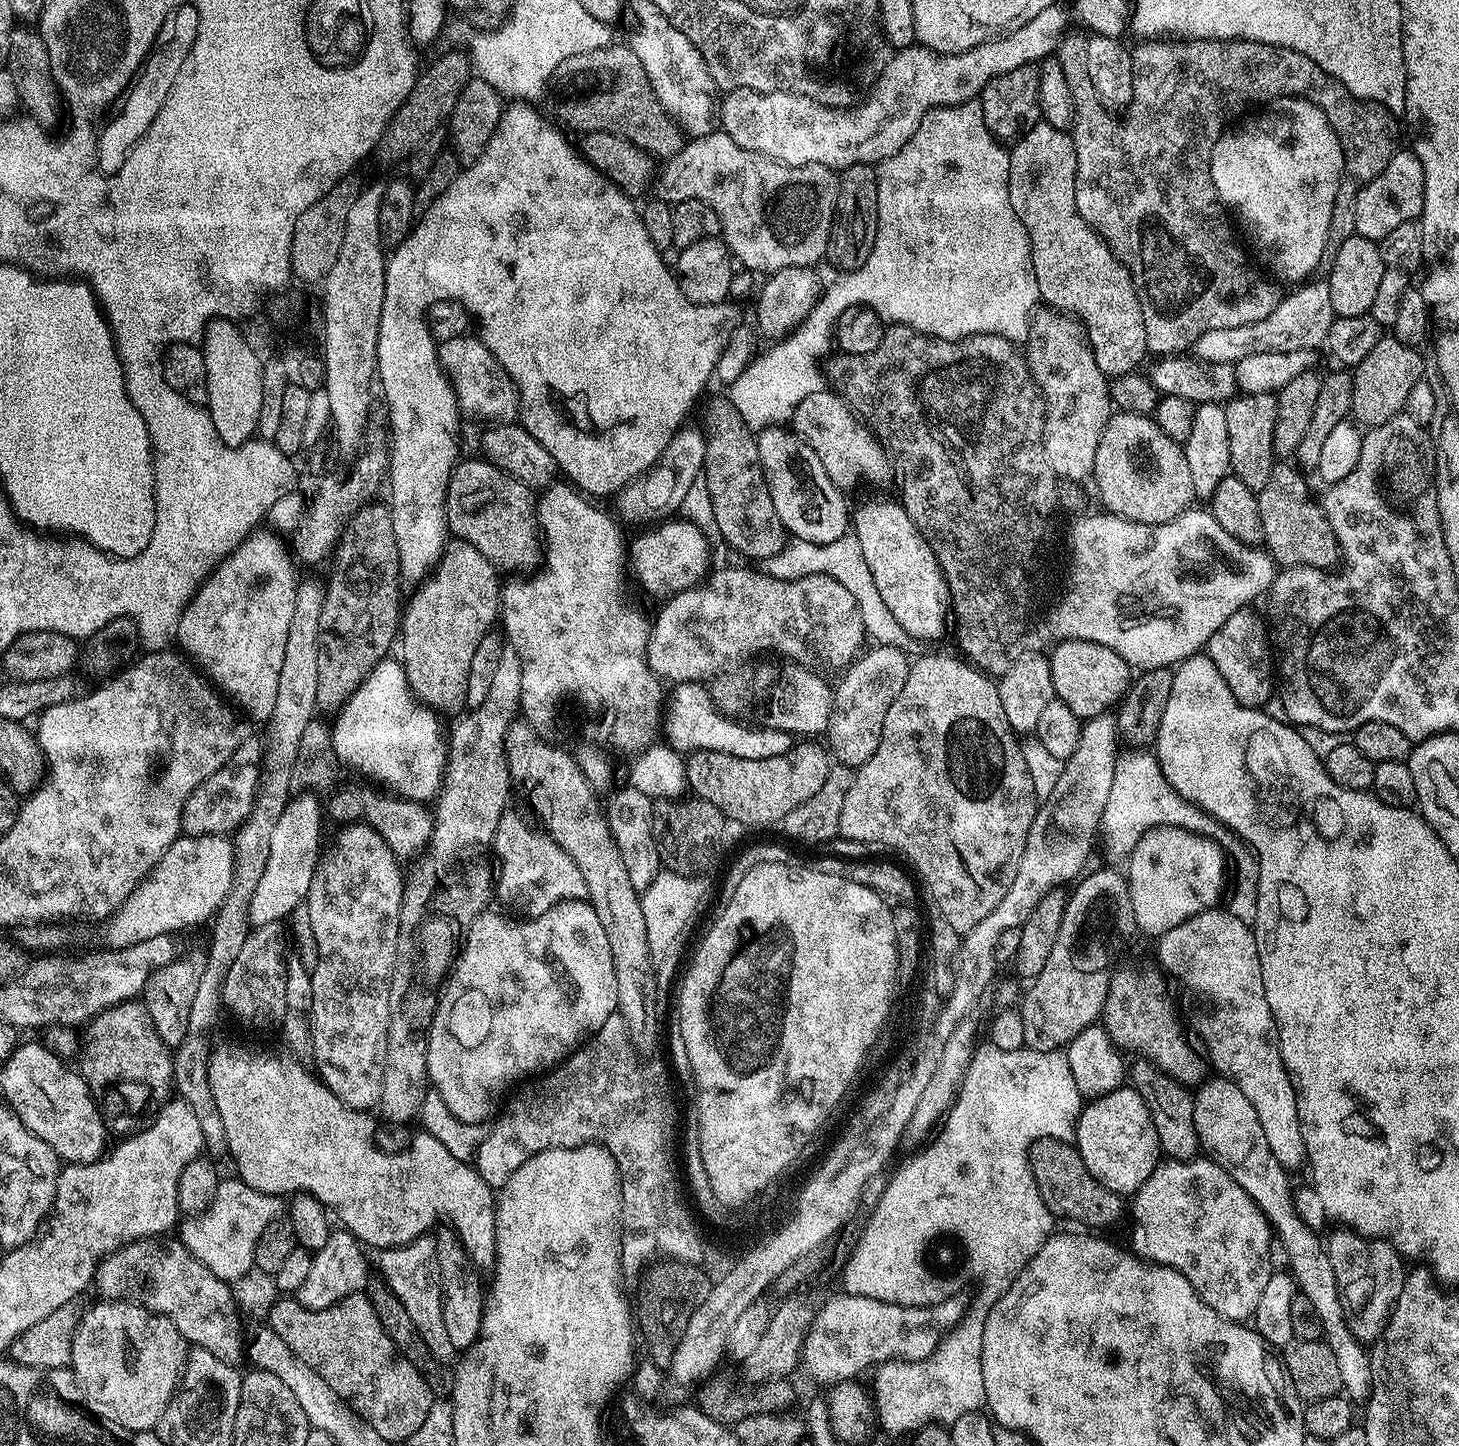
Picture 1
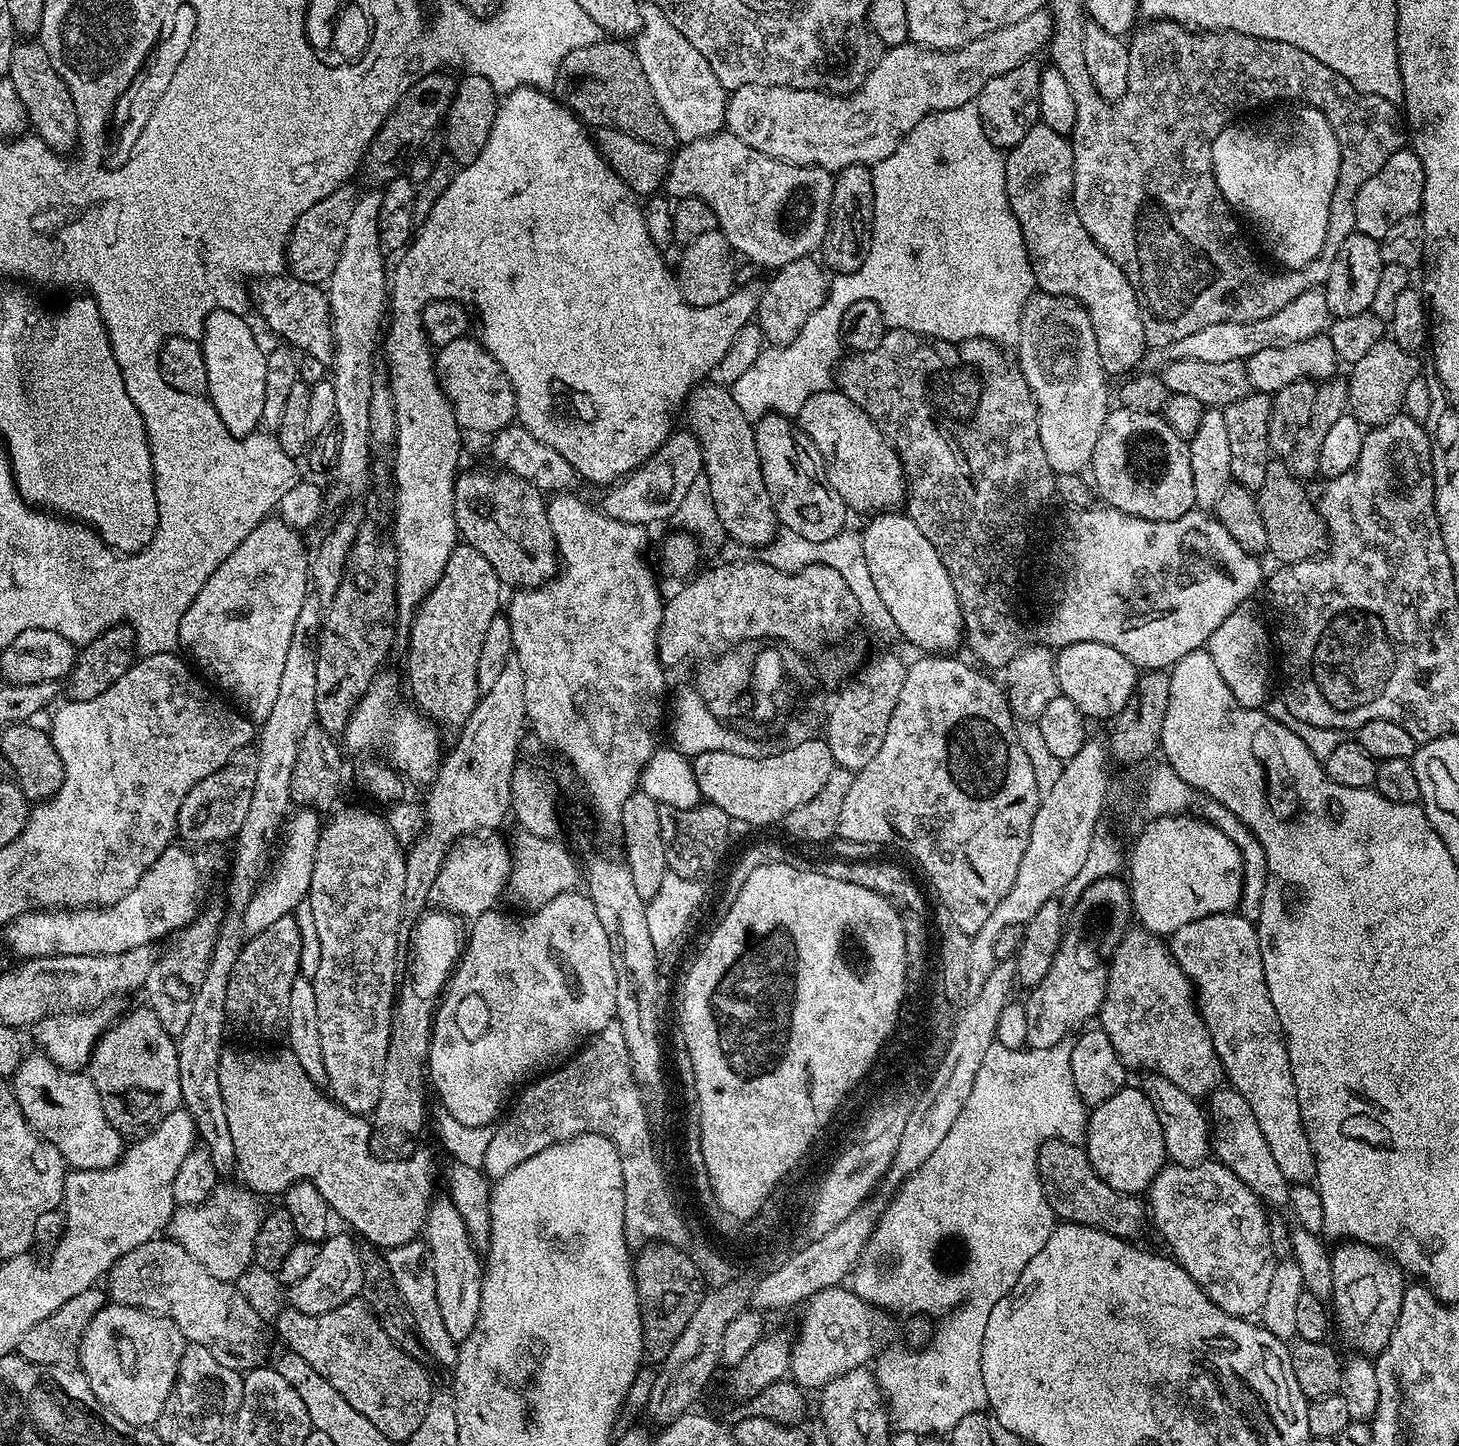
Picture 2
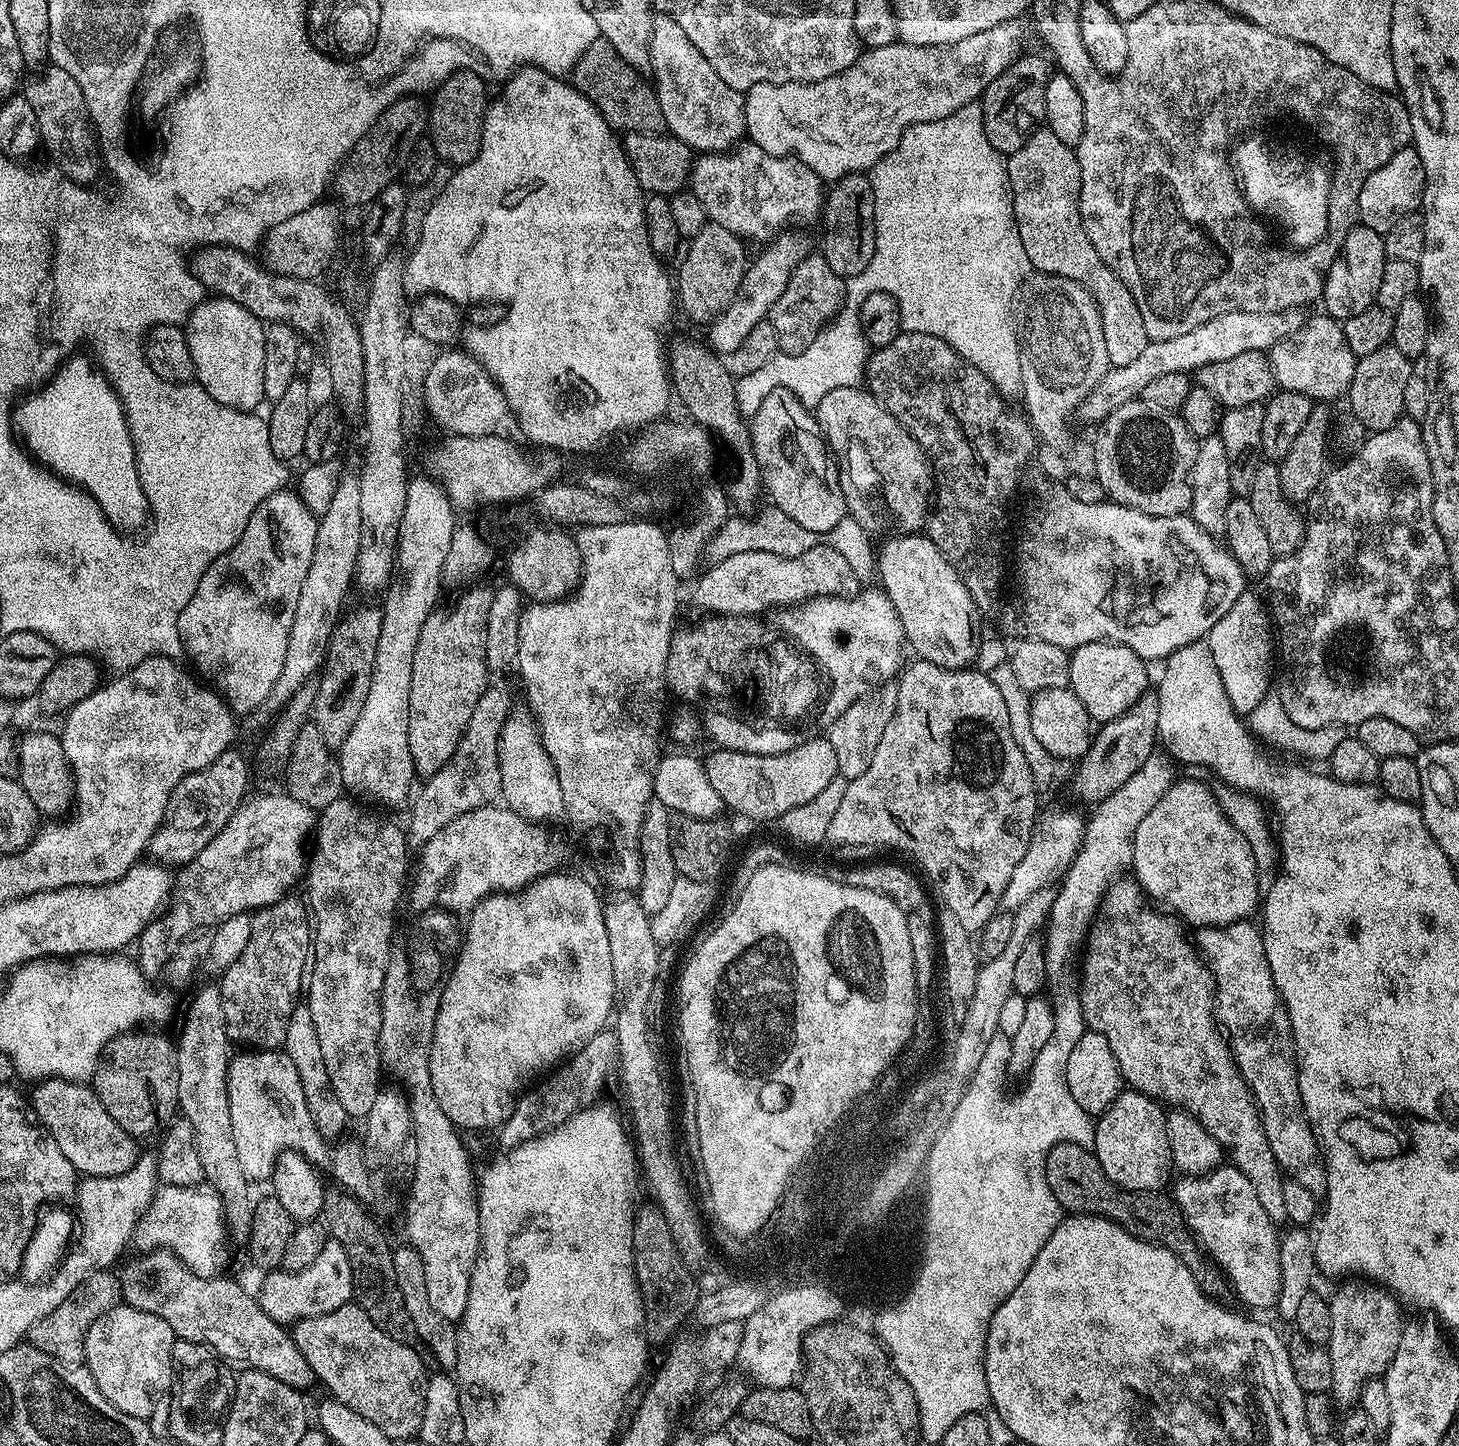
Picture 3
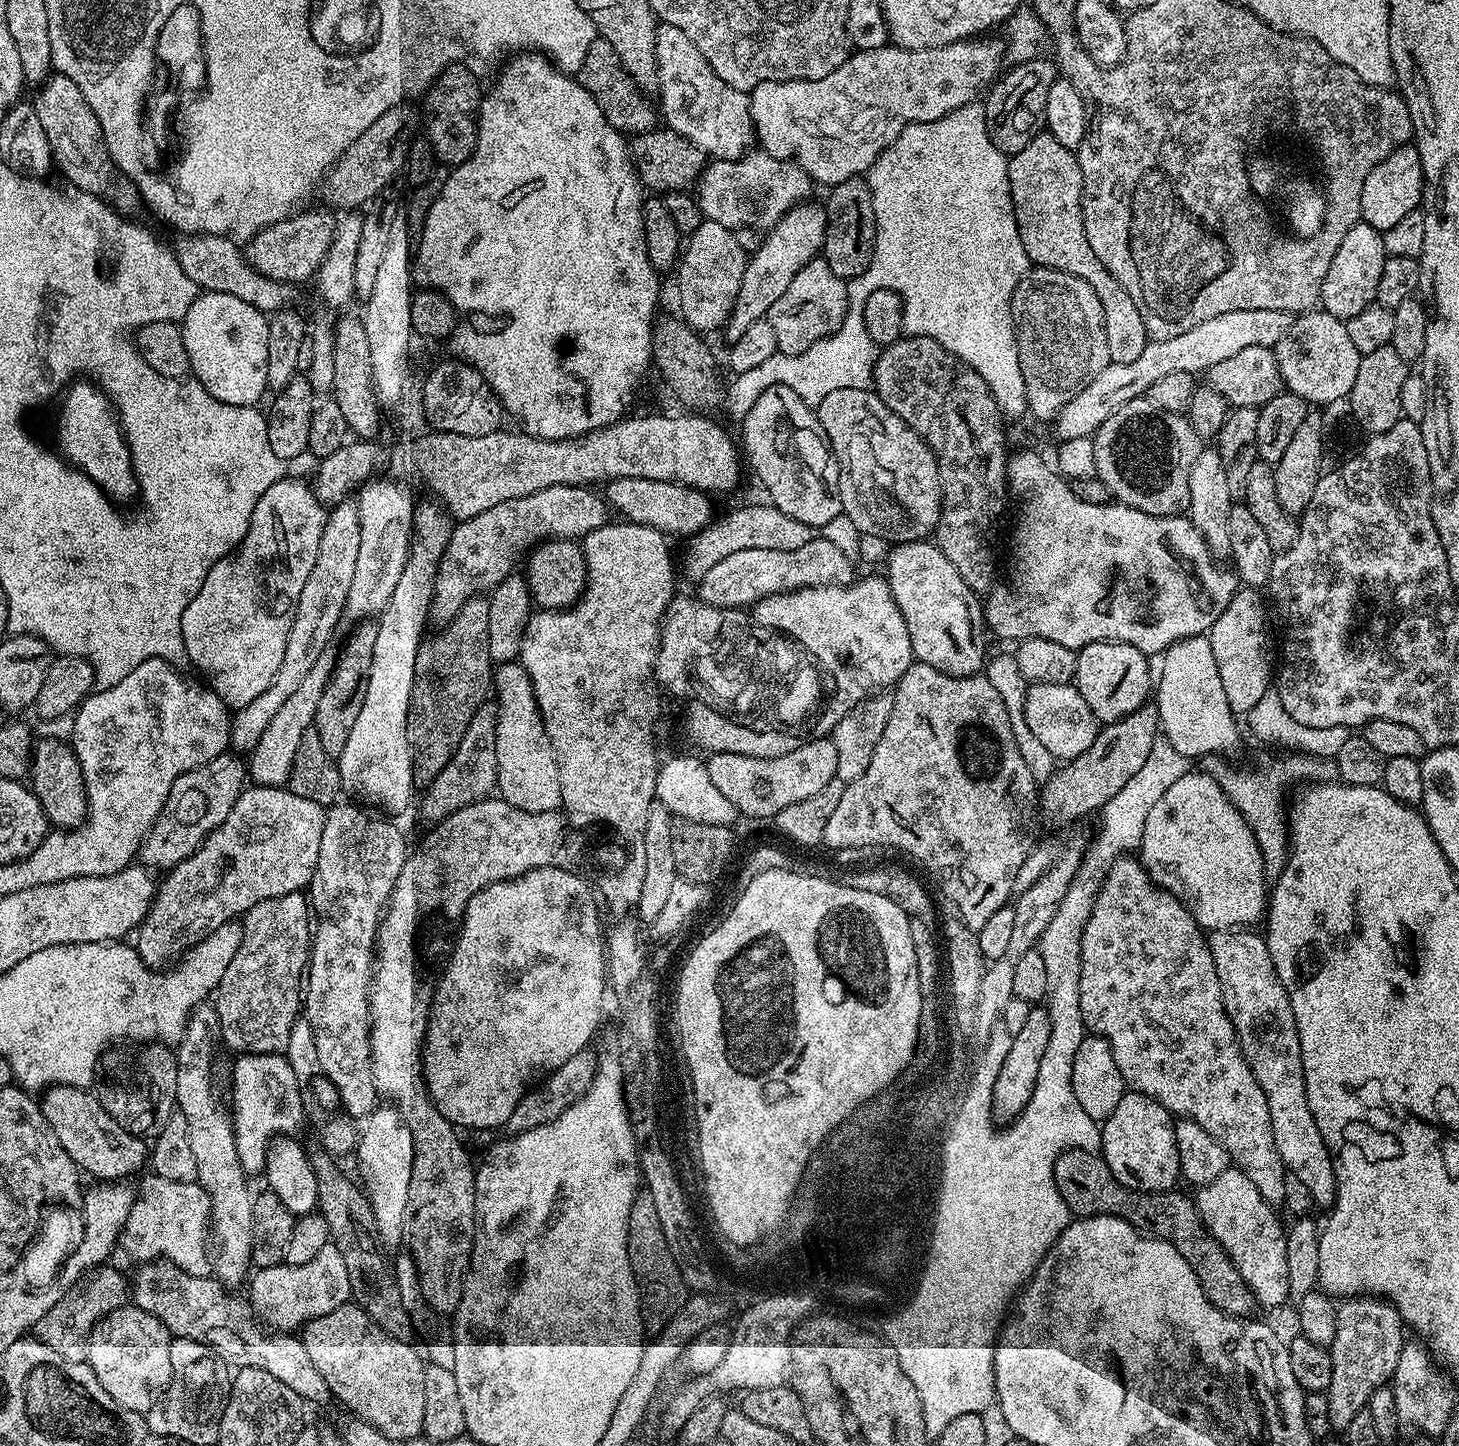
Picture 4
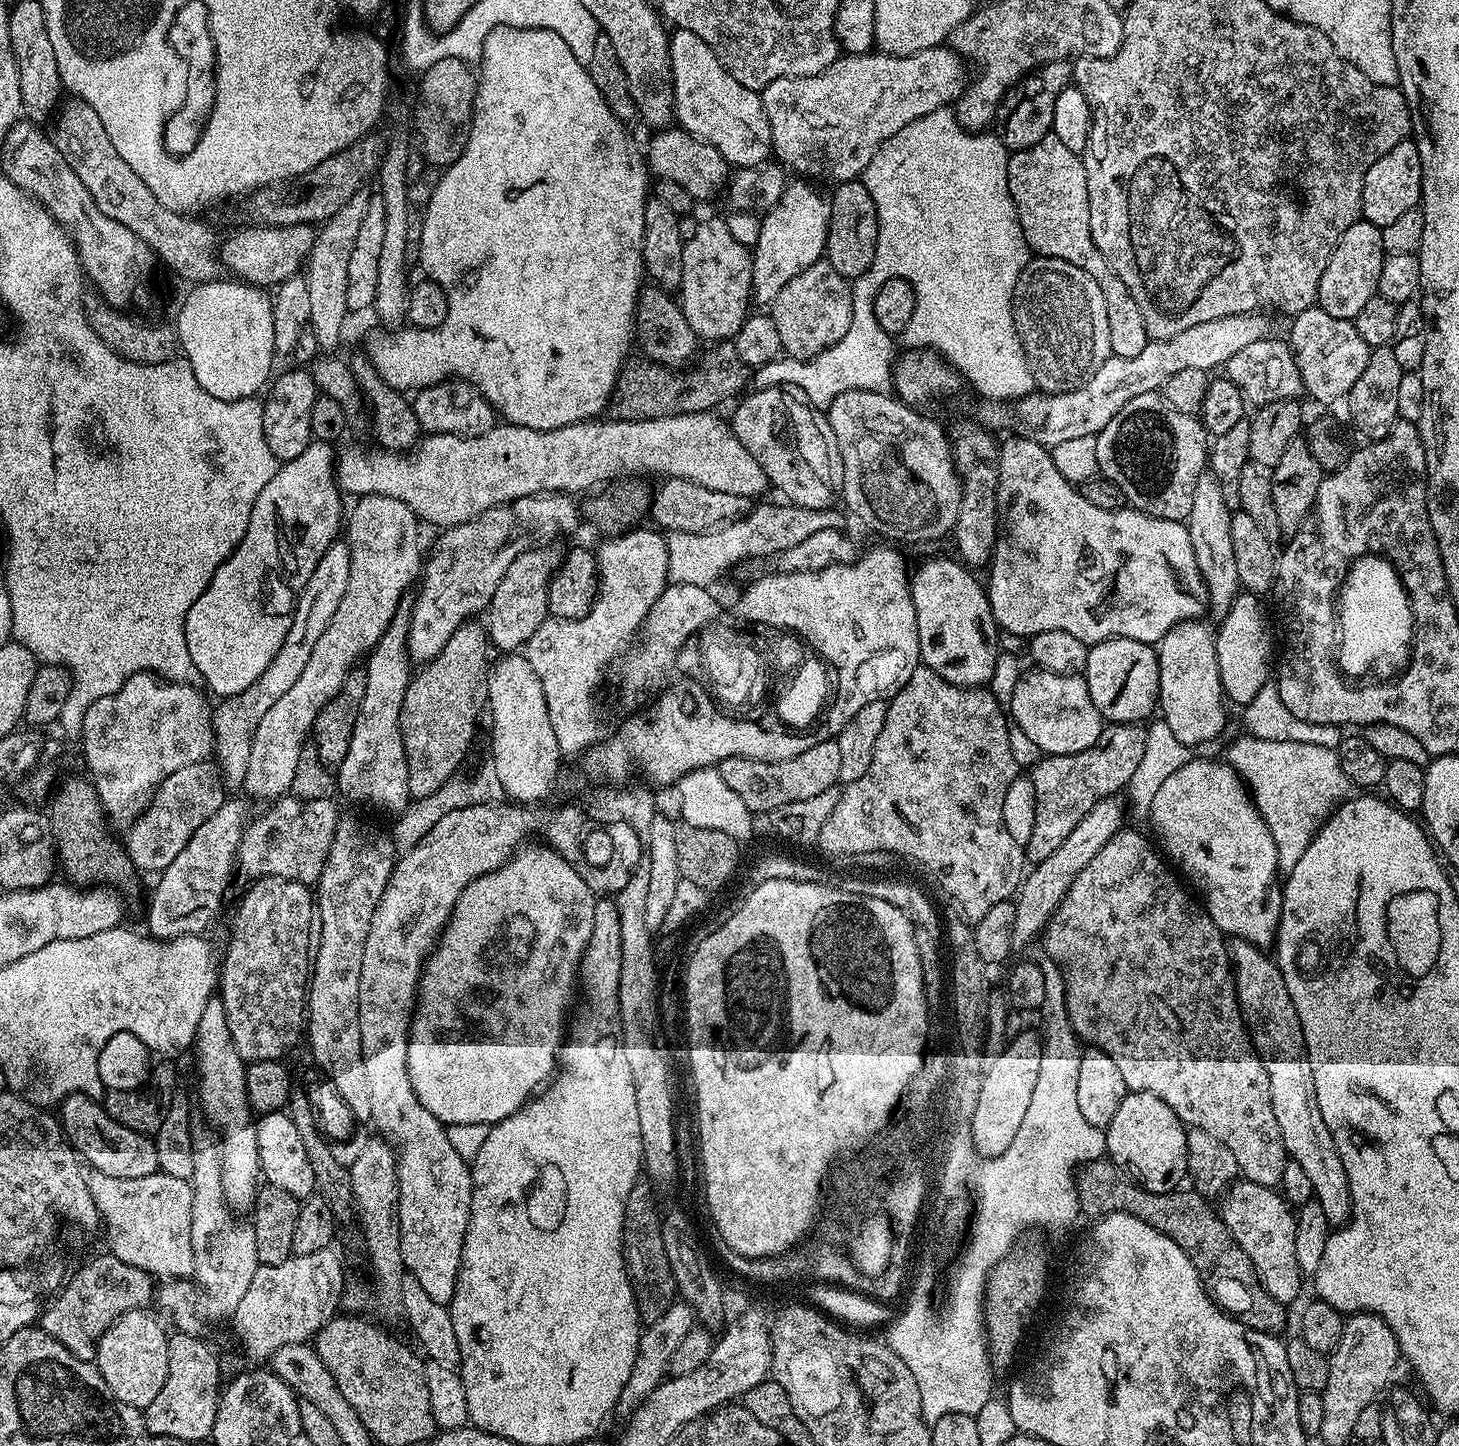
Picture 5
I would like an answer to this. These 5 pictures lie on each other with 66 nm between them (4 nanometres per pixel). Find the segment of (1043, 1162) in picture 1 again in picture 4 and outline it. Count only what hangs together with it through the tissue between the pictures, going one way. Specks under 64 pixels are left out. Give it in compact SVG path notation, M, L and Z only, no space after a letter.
M1068 1148L1056 1160L1052 1173L1056 1188L1071 1213L1081 1216L1113 1216L1130 1222L1145 1236L1165 1240L1186 1262L1198 1278L1206 1298L1215 1308L1227 1316L1248 1318L1257 1307L1256 1299L1246 1286L1246 1282L1232 1265L1232 1260L1223 1248L1200 1222L1193 1201L1188 1200L1180 1190L1171 1192L1141 1192L1135 1187L1124 1188L1114 1178L1110 1166L1106 1166L1103 1155L1077 1148Z

